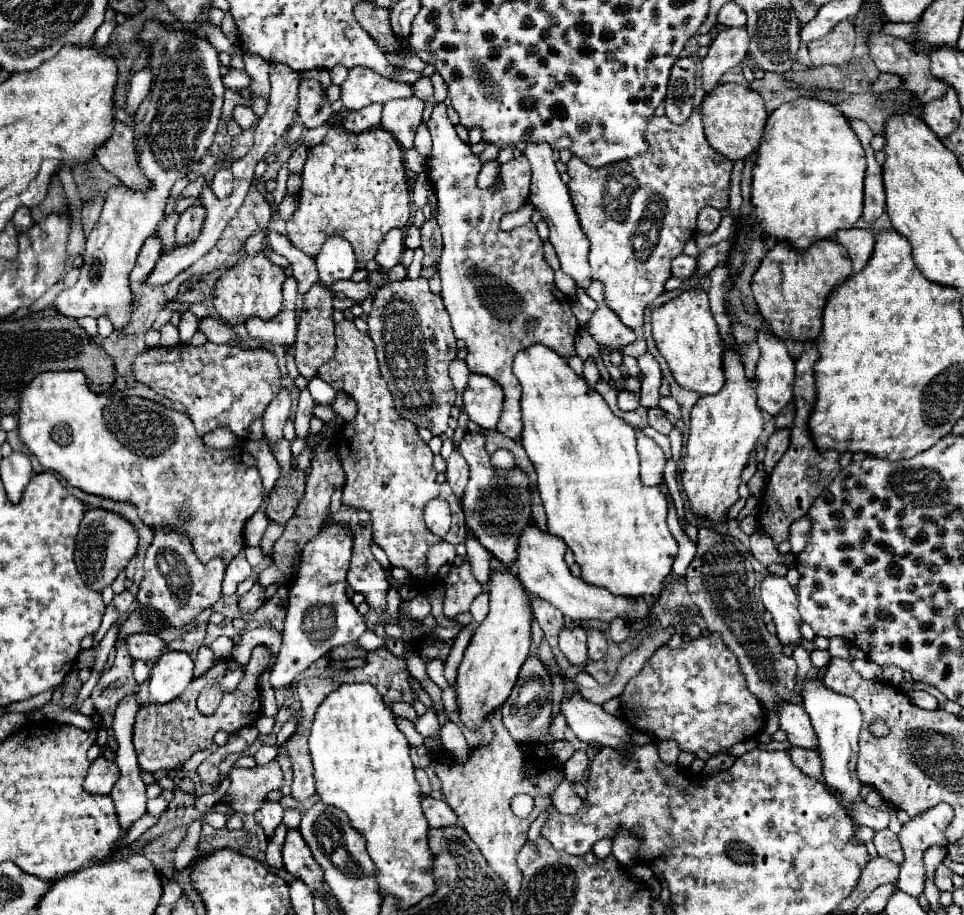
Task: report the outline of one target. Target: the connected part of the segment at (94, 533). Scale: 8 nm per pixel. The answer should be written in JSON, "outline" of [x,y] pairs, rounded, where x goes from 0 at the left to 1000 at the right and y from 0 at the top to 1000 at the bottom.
{"outline":[[[92,555],[84,568],[84,577],[78,590],[78,616],[82,627],[94,643],[107,645],[109,640],[117,638],[121,627],[134,616],[142,601],[142,592],[142,577],[136,575],[136,570],[130,568],[126,562],[107,555]]]}

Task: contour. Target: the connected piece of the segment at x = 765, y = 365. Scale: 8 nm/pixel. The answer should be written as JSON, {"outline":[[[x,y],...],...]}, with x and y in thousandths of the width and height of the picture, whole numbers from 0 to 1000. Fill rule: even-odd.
{"outline":[[[796,352],[787,358],[787,378],[789,391],[783,407],[787,417],[785,444],[800,455],[806,455],[823,437],[825,393],[818,389],[814,376],[800,367]]]}

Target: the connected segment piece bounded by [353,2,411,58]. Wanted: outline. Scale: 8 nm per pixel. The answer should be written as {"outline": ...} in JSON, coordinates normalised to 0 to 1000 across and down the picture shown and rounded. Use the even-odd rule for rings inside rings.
{"outline":[[[374,2],[370,4],[370,9],[366,9],[368,22],[379,31],[379,35],[383,35],[383,39],[387,39],[391,50],[395,50],[399,57],[408,61],[422,63],[426,61],[424,50],[408,35],[404,15],[406,15],[406,9],[391,7],[389,2]]]}

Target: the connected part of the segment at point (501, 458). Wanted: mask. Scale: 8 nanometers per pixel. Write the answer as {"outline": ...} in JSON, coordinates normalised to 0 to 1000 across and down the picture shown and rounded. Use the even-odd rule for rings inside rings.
{"outline":[[[516,490],[511,496],[509,496],[509,507],[516,516],[528,516],[532,511],[536,511],[536,505],[534,505],[534,498],[528,490]]]}

